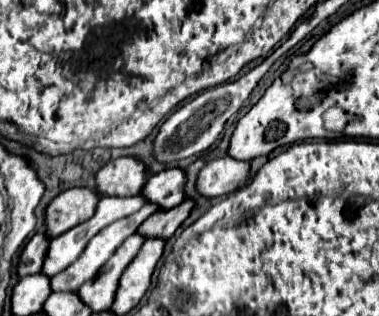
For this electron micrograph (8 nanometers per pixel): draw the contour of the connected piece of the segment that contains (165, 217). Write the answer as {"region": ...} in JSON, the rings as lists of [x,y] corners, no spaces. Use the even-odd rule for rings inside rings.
{"region":[[[183,200],[179,206],[169,208],[169,210],[157,210],[155,214],[151,214],[141,226],[139,226],[139,234],[145,234],[147,238],[159,236],[159,238],[171,238],[175,234],[175,230],[185,222],[185,218],[191,214],[191,210],[195,208],[193,200]]]}

